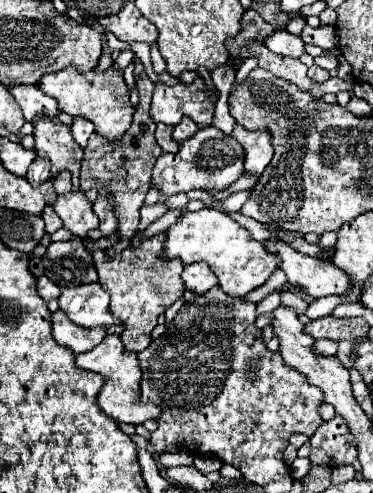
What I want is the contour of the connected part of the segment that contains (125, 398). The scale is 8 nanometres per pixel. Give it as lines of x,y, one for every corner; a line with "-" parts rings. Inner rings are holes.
115,334
105,336
103,342
99,346
95,346
93,350
83,352
83,354
75,354
75,364
79,368
85,368
85,370
95,370
107,378
105,386
101,388
101,392
97,396
97,404
113,420
129,422
129,424
141,424
145,420
155,420
159,416
159,408
155,404
143,404
139,400
141,368
137,362
137,354
127,354
119,336
115,336

